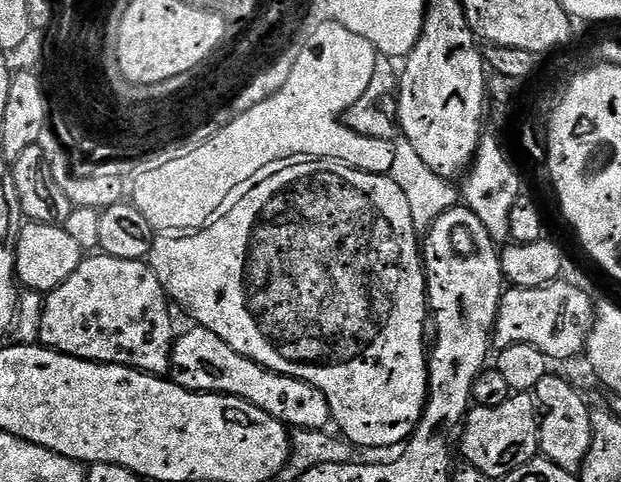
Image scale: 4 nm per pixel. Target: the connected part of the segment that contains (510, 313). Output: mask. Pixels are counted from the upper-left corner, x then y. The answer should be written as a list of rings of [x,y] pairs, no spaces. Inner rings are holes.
[[[559,280],[540,288],[507,289],[498,309],[493,345],[503,350],[512,344],[532,344],[555,363],[566,362],[578,353],[581,355],[594,331],[596,302],[590,299],[588,291],[566,281]]]

